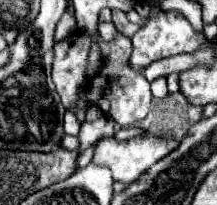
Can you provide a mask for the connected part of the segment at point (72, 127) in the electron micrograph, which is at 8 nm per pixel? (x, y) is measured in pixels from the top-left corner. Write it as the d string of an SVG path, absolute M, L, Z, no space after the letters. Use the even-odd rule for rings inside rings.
M67 110L64 115L63 128L65 134L77 136L80 131L81 124L78 122L77 117L74 114L74 111Z

